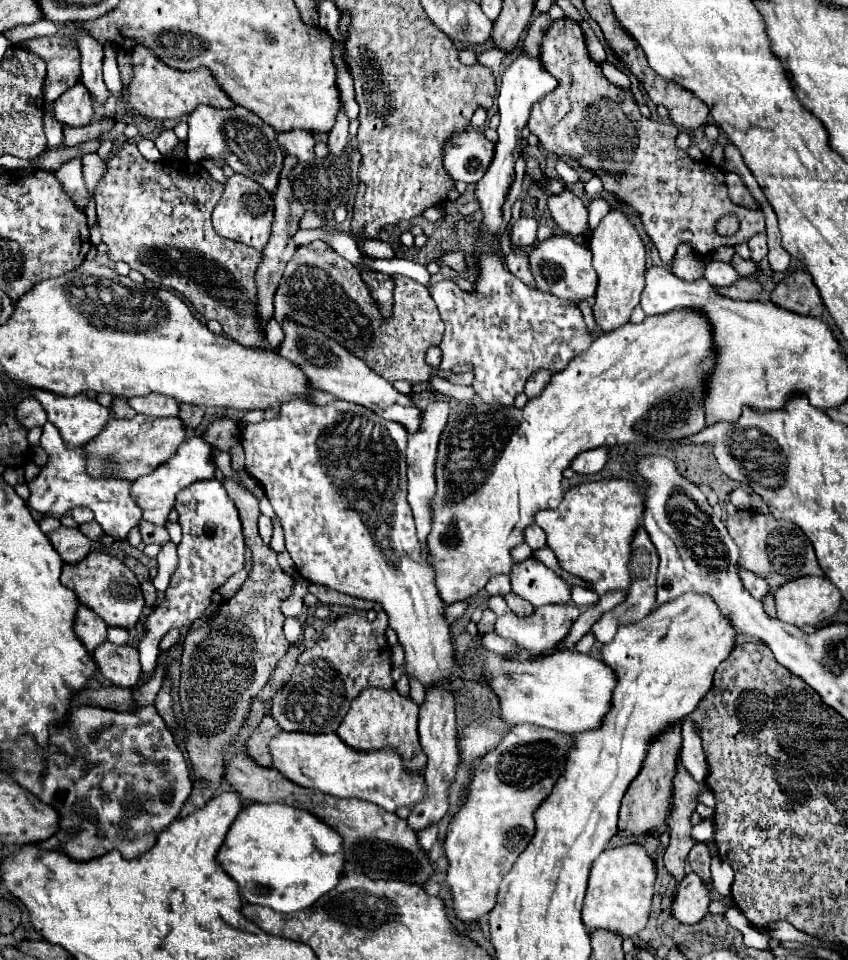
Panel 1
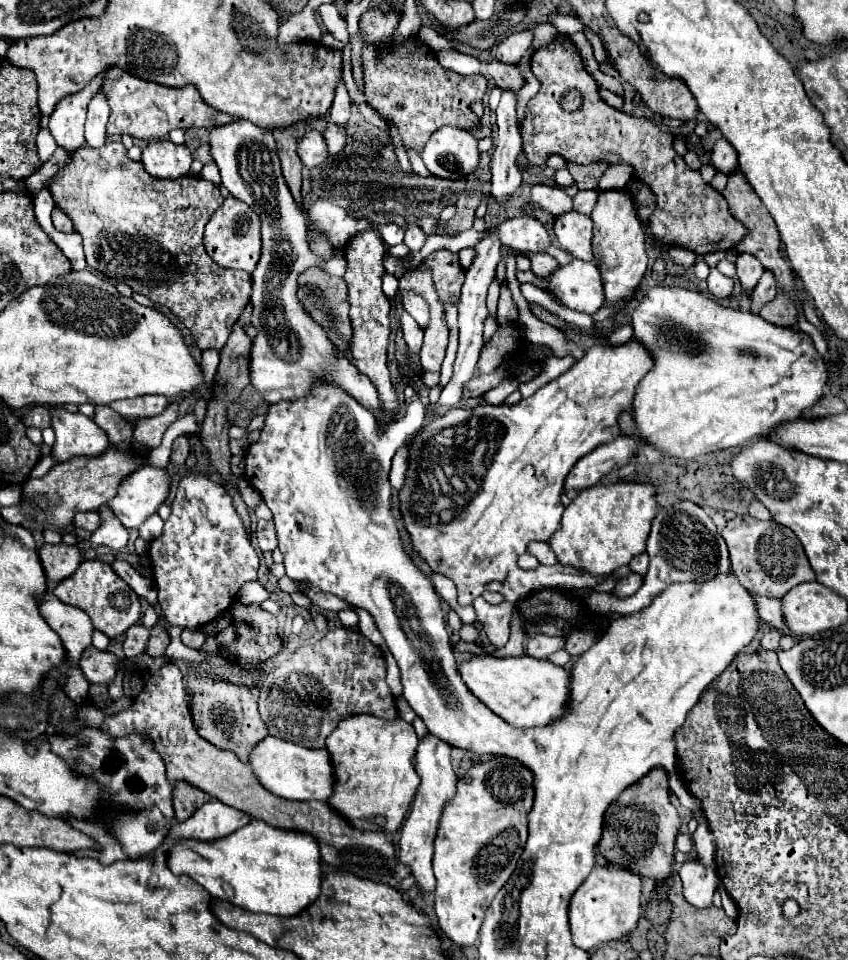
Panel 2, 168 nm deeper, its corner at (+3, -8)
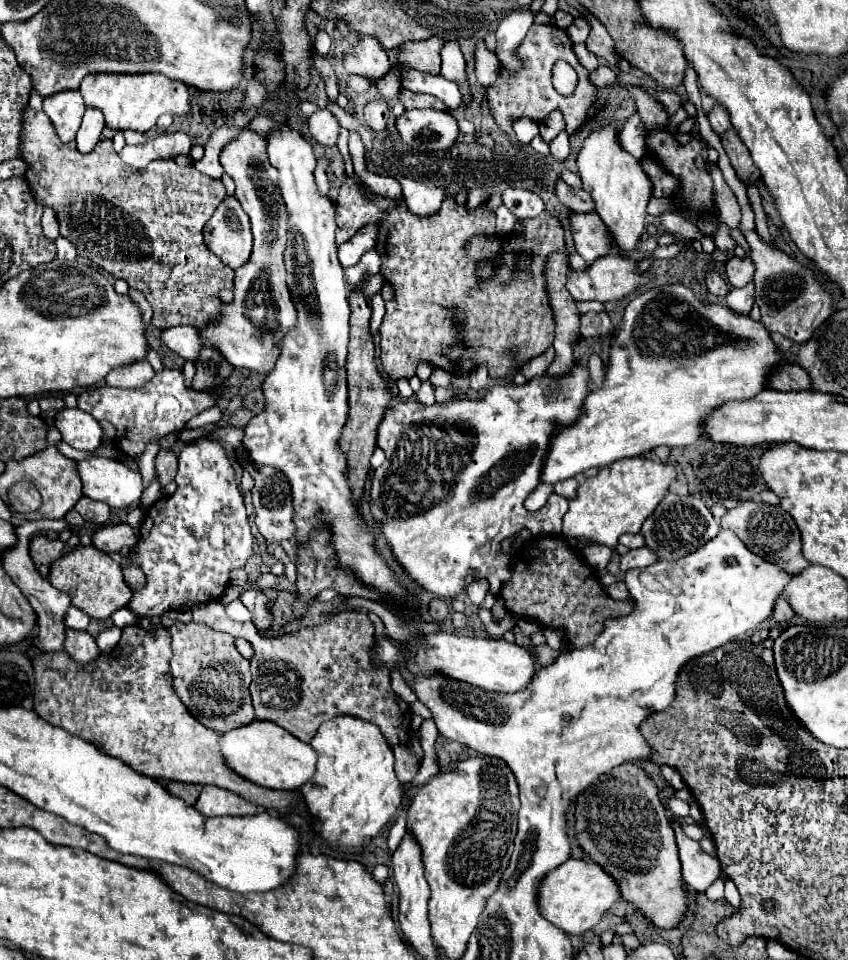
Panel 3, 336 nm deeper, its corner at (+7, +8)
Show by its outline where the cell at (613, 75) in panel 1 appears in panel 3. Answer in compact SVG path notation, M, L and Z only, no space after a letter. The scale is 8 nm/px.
M599 66L597 70L589 72L589 82L595 86L595 88L603 88L607 84L613 84L617 80L617 74L609 68L609 66Z

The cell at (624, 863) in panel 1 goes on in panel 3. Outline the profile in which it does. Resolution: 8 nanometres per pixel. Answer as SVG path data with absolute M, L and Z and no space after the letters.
M571 858L563 862L559 868L547 872L537 886L537 906L541 916L545 916L545 920L565 930L567 934L583 934L591 930L617 900L617 882L607 872L597 868L593 860L585 862L585 858Z

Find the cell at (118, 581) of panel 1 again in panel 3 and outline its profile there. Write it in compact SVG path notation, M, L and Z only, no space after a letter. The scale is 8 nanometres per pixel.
M83 546L77 548L65 556L61 556L59 560L55 560L51 564L51 572L49 572L49 582L71 596L71 604L79 610L83 610L87 616L97 618L97 620L105 620L109 618L115 610L123 608L129 602L129 596L133 594L131 588L127 586L121 566L105 552L97 550L95 546Z

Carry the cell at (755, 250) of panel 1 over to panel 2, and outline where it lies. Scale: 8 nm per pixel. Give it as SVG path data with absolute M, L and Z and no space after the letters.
M739 254L735 264L737 264L737 278L739 278L741 286L747 290L755 288L761 274L763 274L761 262L753 254Z

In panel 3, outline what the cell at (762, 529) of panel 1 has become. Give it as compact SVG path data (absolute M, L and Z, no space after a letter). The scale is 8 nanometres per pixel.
M741 502L737 508L727 510L727 514L721 518L721 528L733 530L751 552L763 556L765 560L773 564L781 564L789 574L799 574L809 566L809 560L801 554L801 536L795 520L791 514L787 514L781 506L771 506L765 502Z

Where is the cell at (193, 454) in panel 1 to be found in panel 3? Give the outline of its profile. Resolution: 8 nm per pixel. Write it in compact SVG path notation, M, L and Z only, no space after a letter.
M89 458L77 462L83 484L83 496L109 504L113 510L125 510L139 502L143 486L141 474L129 470L117 460Z

